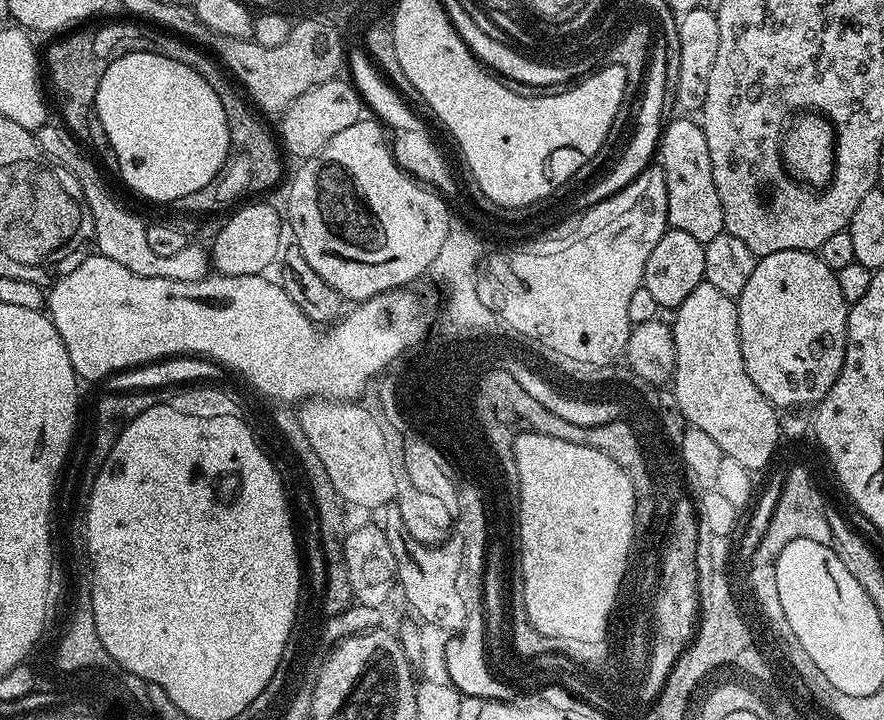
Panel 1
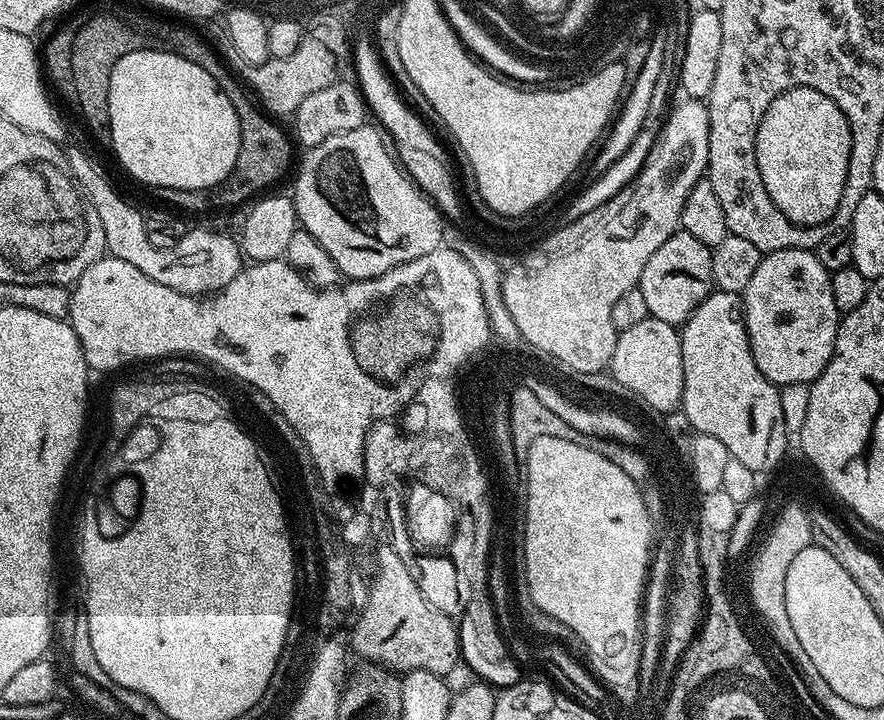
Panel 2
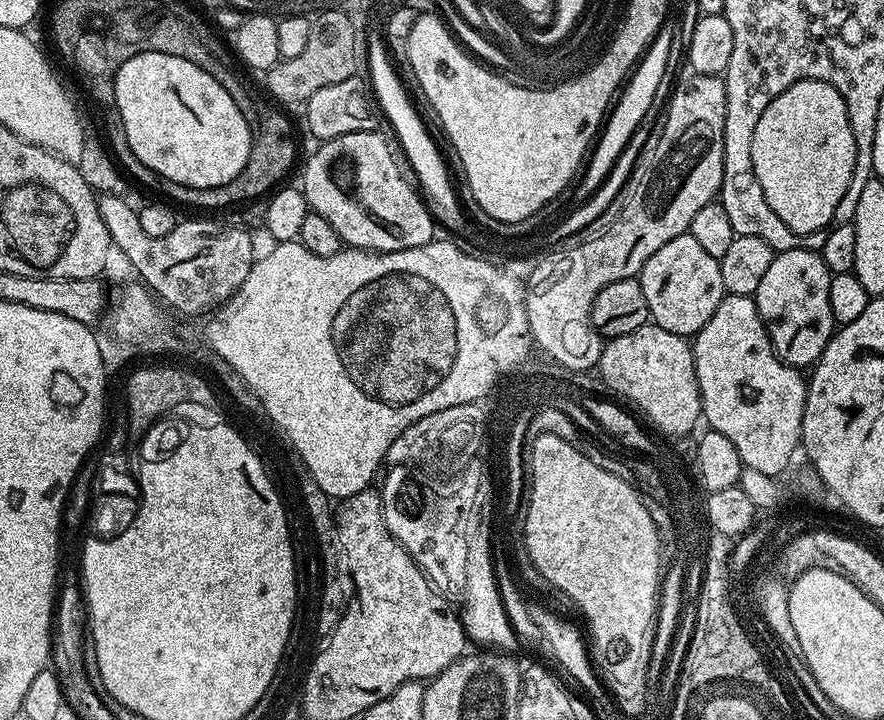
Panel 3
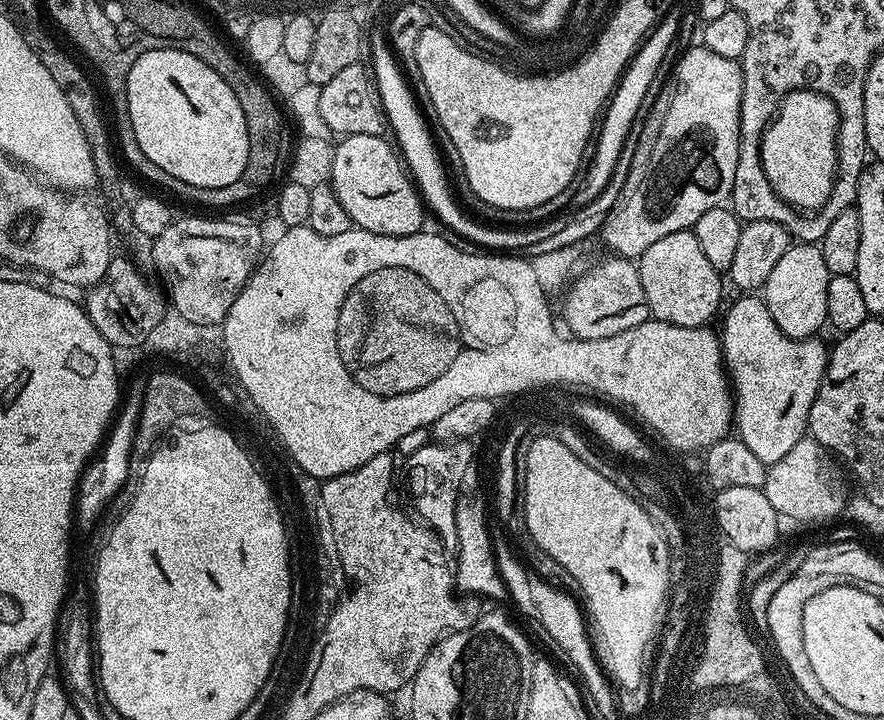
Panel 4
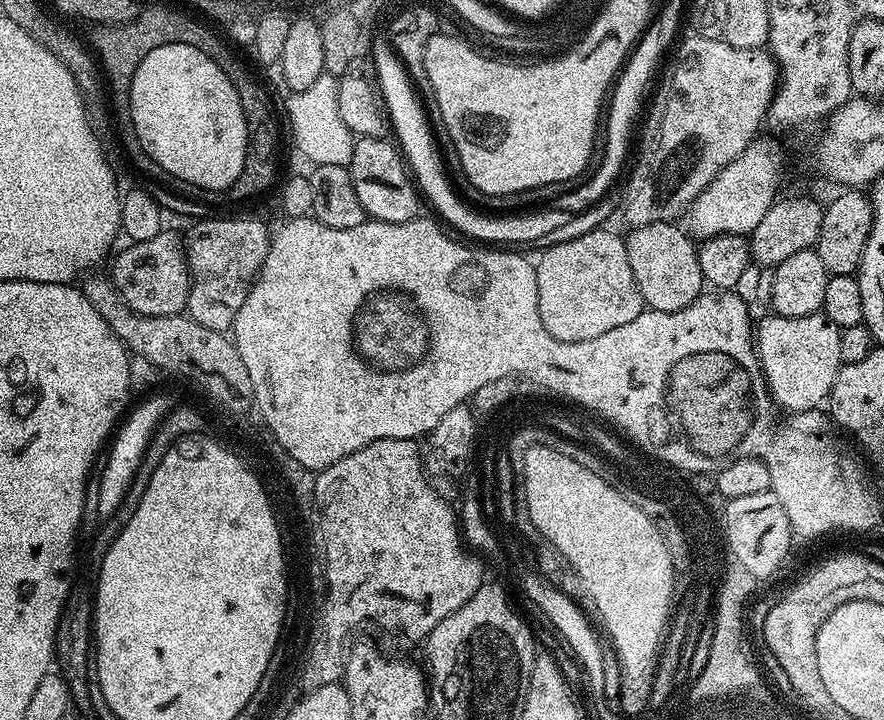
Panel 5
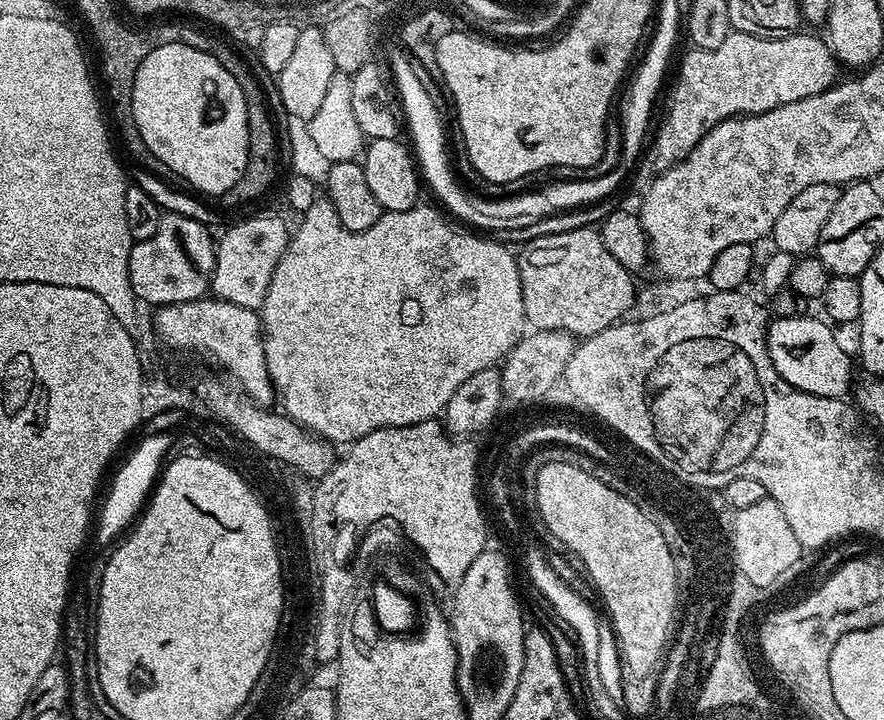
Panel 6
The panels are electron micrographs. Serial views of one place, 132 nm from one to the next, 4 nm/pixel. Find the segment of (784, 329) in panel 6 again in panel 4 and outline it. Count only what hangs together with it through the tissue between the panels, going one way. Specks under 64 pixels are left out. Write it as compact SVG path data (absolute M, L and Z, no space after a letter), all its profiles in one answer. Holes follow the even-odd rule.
M744 294L739 298L741 300L729 306L728 313L726 308L724 325L718 328L724 366L728 369L734 393L734 432L764 465L771 466L786 458L797 442L805 439L810 406L814 406L814 398L824 381L830 348L820 338L795 340L782 334L782 330L778 330L778 322L770 318L770 310L759 295Z

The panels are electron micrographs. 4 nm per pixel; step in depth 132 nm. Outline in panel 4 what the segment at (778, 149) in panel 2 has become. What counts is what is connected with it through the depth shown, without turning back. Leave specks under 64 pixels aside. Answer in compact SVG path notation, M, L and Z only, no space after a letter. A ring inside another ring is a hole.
M792 91L760 140L760 157L766 178L775 192L793 208L817 211L825 204L836 179L836 136L840 116L832 100L816 91Z

